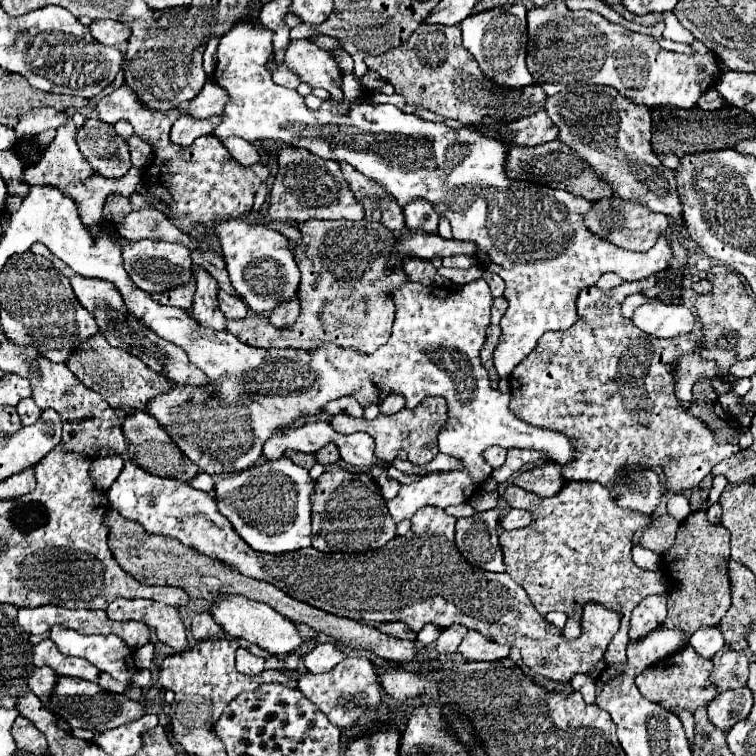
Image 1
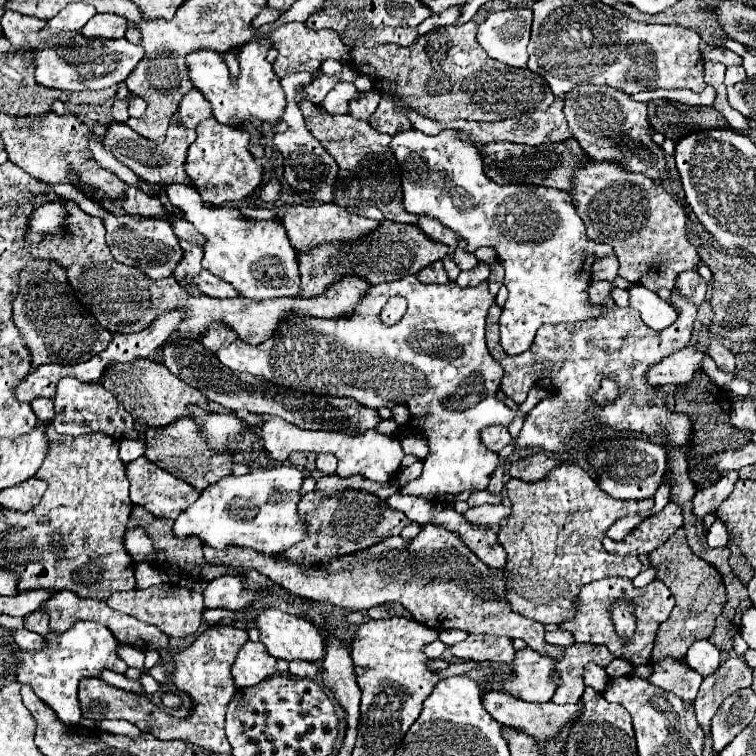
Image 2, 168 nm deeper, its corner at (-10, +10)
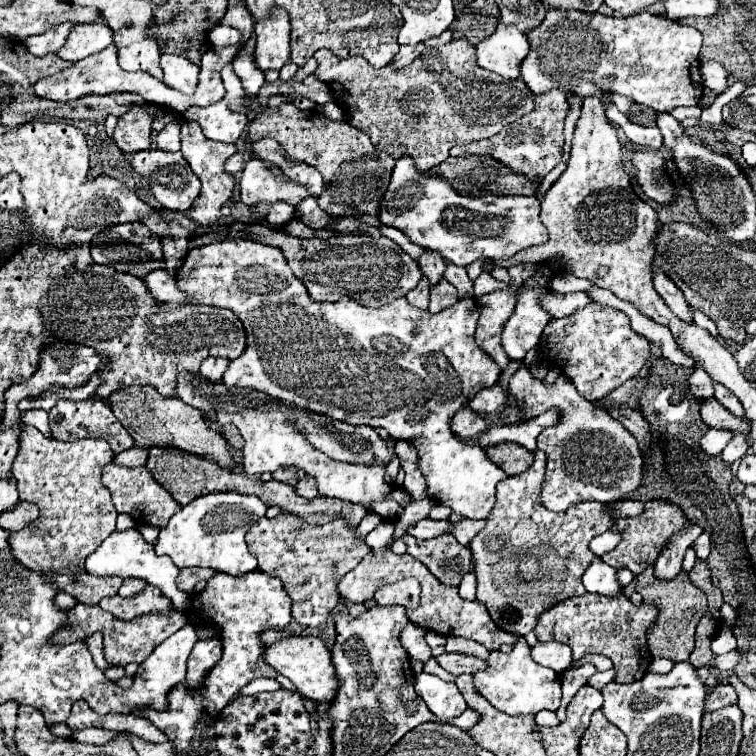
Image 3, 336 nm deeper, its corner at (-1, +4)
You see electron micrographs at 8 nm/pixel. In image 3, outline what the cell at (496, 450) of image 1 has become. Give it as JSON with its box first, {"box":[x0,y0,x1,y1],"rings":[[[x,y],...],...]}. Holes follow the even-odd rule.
{"box":[451,408,487,440],"rings":[[[459,408],[451,420],[451,432],[461,440],[475,440],[487,430],[487,422],[483,416],[475,414],[469,408]]]}

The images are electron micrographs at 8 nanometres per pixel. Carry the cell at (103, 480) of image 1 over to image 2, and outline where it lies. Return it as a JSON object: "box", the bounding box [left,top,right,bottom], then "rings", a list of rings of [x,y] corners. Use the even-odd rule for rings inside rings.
{"box":[120,440,144,464],"rings":[[[122,440],[120,442],[120,460],[124,464],[140,458],[144,454],[144,444],[142,440]]]}

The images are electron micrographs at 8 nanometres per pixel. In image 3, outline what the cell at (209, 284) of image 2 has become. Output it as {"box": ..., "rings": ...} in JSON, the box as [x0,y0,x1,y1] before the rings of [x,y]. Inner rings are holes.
{"box":[143,270,181,302],"rings":[[[153,270],[151,274],[147,274],[143,278],[149,294],[159,300],[159,302],[177,302],[177,298],[181,298],[181,292],[177,290],[177,282],[171,274],[167,274],[165,270]]]}

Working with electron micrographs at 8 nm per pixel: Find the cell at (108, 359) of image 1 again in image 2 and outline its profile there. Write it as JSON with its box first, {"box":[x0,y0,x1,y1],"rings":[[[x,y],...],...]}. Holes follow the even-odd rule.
{"box":[100,358,210,426],"rings":[[[136,358],[132,362],[112,364],[110,368],[104,370],[100,384],[106,390],[110,390],[118,398],[118,402],[124,404],[124,408],[132,414],[132,418],[136,422],[146,424],[146,426],[160,426],[160,424],[168,424],[170,420],[178,418],[178,416],[188,416],[188,412],[186,412],[188,404],[198,404],[198,406],[210,410],[208,400],[206,400],[206,396],[202,396],[200,390],[182,382],[162,362],[150,360],[150,358]]]}

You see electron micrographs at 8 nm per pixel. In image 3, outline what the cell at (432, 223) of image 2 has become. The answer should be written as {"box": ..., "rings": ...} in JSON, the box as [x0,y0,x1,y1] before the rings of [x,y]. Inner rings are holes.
{"box":[419,250,445,286],"rings":[[[427,250],[423,254],[423,258],[419,260],[419,268],[423,272],[423,276],[429,280],[431,286],[439,284],[439,280],[443,278],[443,272],[445,272],[445,260],[441,258],[441,254],[437,254],[435,250]]]}

